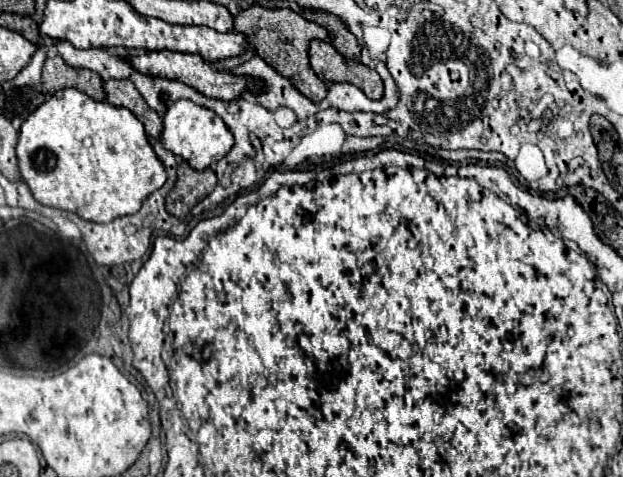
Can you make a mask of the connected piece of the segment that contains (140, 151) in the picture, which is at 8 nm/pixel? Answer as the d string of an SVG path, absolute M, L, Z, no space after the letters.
M77 89L57 91L23 121L17 159L23 181L41 205L71 211L95 223L109 223L117 217L137 213L141 203L167 179L161 161L145 137L143 123L131 111L109 105L107 101L95 101Z

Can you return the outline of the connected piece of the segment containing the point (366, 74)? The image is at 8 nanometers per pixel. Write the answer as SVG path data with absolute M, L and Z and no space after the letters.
M327 41L309 43L309 61L311 69L321 81L347 81L355 87L361 87L369 99L381 99L383 95L383 81L377 71L361 65L355 59L345 59Z

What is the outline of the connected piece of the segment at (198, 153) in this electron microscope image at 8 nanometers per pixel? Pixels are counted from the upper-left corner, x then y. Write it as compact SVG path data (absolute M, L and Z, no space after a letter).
M179 99L163 115L161 143L167 151L183 157L193 169L203 171L229 153L229 149L233 147L233 135L223 123L223 119L217 117L211 109L199 107L189 99Z

